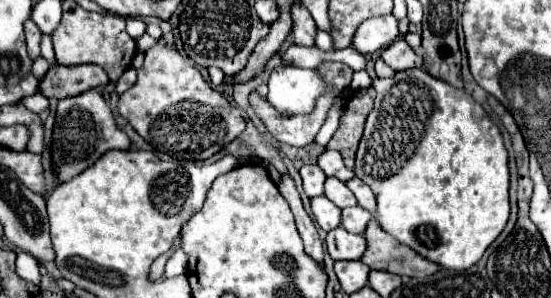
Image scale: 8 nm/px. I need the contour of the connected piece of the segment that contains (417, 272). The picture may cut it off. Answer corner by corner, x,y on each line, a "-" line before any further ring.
376,219
368,223
364,239
366,239
366,251
360,261
366,263
370,269
390,271
408,277
426,277
440,269
436,263
428,263
418,253
410,251
406,245
398,243
394,237
382,231

